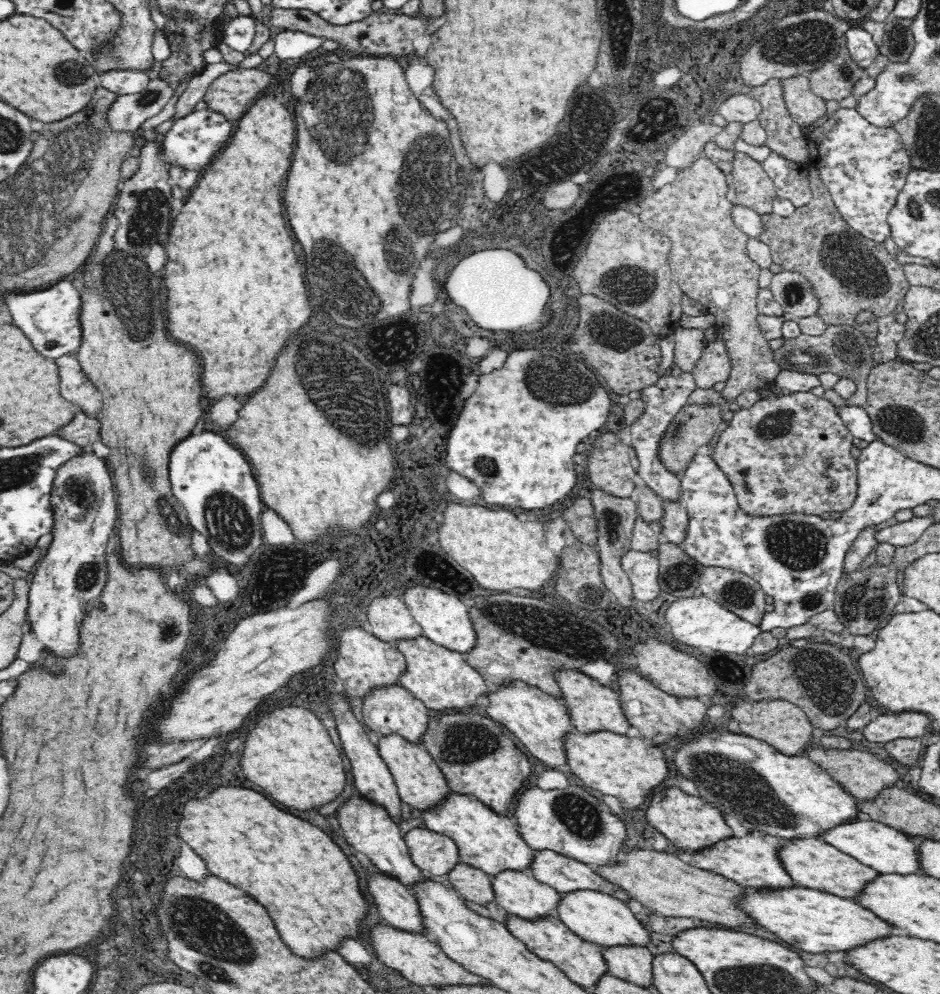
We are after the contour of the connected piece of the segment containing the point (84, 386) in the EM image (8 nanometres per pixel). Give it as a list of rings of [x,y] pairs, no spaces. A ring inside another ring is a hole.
[[[70,351],[56,358],[61,395],[89,416],[97,416],[103,408],[103,396],[82,370],[77,356],[77,351]]]

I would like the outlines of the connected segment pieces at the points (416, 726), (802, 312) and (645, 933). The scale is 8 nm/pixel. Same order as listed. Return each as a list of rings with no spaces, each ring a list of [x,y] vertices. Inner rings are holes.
[[[388,686],[388,688],[378,688],[372,694],[362,700],[361,714],[363,720],[370,730],[374,730],[380,736],[390,736],[396,734],[407,740],[409,744],[422,746],[424,736],[428,732],[428,707],[418,700],[413,694],[404,687]]]
[[[799,269],[774,274],[769,289],[775,301],[795,320],[814,316],[820,308],[815,285]]]
[[[581,891],[570,895],[563,894],[563,902],[556,916],[580,938],[601,947],[643,946],[647,948],[646,946],[650,946],[652,942],[650,932],[636,918],[636,914],[624,902],[602,892]]]

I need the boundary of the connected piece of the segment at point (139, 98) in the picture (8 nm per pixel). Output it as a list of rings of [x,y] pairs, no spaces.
[[[156,73],[142,92],[116,98],[108,110],[108,123],[112,129],[135,132],[146,119],[157,115],[174,93],[172,83]]]

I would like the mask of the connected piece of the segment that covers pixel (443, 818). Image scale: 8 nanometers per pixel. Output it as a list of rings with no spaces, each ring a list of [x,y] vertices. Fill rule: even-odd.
[[[452,792],[438,810],[430,810],[428,814],[422,812],[422,818],[428,830],[454,840],[460,849],[461,862],[472,868],[483,870],[493,877],[506,871],[531,872],[529,867],[534,864],[536,851],[527,845],[510,818],[496,814],[474,796]]]

